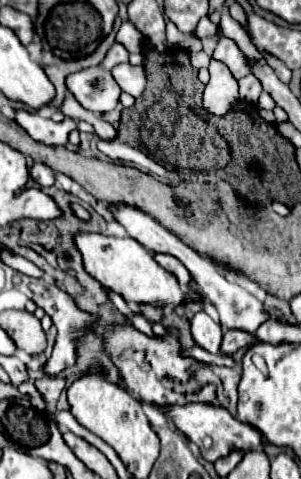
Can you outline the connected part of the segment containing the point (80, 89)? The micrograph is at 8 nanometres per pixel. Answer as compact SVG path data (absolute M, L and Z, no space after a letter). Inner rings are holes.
M87 68L67 76L67 88L75 96L77 84L77 100L83 108L93 112L111 112L119 104L121 88L113 80L111 72L105 68Z

